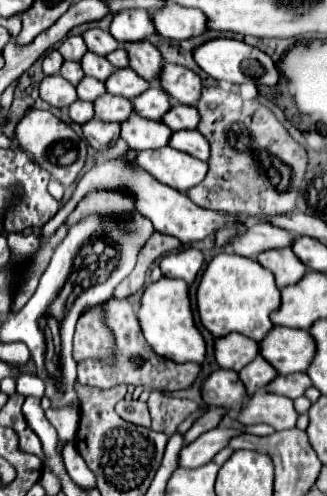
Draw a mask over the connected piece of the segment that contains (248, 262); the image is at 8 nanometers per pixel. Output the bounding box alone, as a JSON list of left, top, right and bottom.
[196,252,280,342]

